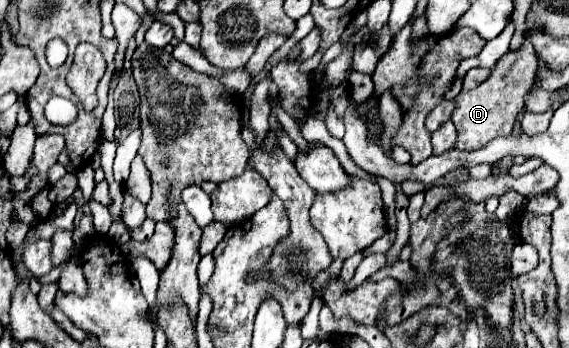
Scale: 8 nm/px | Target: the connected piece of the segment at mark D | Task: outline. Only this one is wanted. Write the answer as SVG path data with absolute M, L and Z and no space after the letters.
M529 39L517 51L507 51L491 69L491 75L473 91L461 91L457 95L457 109L451 117L457 129L457 149L481 149L495 137L507 137L513 133L517 117L525 109L525 95L535 85L538 58Z

